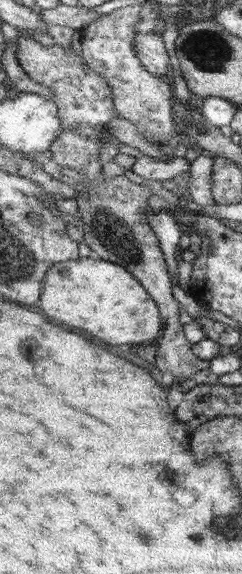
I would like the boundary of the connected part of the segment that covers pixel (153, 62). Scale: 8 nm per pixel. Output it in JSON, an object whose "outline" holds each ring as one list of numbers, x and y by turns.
{"outline":[[154,32,139,33,134,43,138,57,147,71,154,76,169,79,172,74,171,62,161,35]]}

